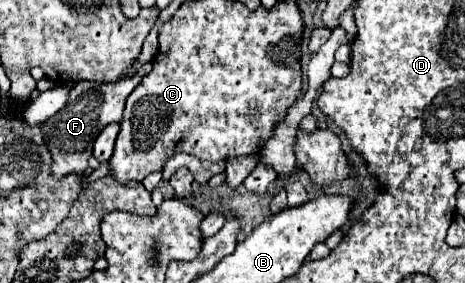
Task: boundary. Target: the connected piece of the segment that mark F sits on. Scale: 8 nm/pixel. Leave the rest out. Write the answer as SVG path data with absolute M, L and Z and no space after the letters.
M146 62L134 76L122 78L118 82L86 82L86 80L82 80L72 86L66 106L44 124L46 144L54 158L54 166L52 166L54 178L62 178L64 174L70 174L70 172L84 172L88 168L88 158L92 156L94 138L110 122L122 120L126 98L150 70L152 70L152 62Z

